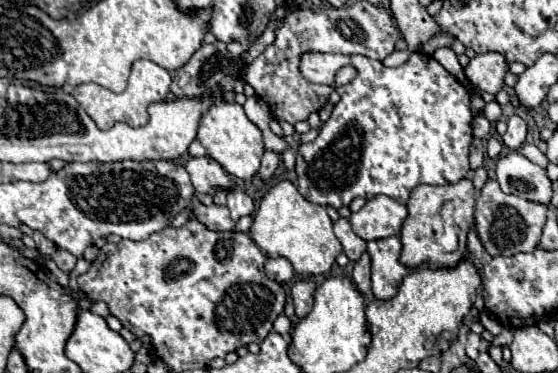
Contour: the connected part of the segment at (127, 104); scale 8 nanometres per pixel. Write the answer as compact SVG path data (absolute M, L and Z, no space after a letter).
M136 61L132 65L132 75L128 79L126 91L112 93L110 89L104 89L104 87L96 85L96 83L84 83L84 85L74 87L72 95L84 107L84 111L94 119L94 123L100 129L110 129L118 121L128 123L132 127L140 127L140 125L148 123L146 107L150 103L154 103L154 101L164 101L168 91L170 91L170 83L172 83L172 77L170 77L170 73L166 69L158 67L152 61Z

